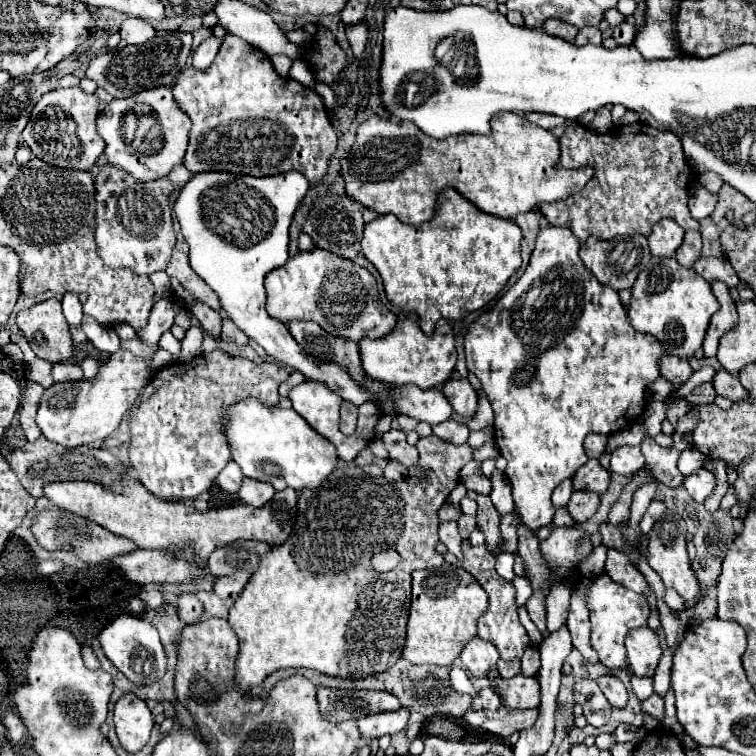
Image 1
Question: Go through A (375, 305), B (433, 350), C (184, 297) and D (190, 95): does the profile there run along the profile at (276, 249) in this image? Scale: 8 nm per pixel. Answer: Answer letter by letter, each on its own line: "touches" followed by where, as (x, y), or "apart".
A: touches (266, 293)
B: touches (413, 384)
C: touches (204, 281)
D: touches (258, 176)

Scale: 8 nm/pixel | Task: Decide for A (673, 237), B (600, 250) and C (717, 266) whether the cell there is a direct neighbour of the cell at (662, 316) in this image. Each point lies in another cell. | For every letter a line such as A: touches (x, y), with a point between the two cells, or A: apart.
A: touches (663, 257)
B: touches (639, 272)
C: touches (700, 275)

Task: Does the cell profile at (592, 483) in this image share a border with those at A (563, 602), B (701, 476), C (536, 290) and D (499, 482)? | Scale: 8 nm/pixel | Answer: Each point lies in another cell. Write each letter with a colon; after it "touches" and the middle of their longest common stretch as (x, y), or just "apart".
A: apart
B: apart
C: touches (579, 467)
D: apart

